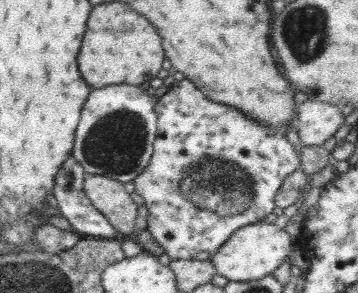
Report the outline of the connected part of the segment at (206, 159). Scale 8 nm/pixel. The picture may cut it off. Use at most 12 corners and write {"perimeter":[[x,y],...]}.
{"perimeter":[[175,81],[134,179],[146,231],[208,260],[301,166],[282,128]]}

